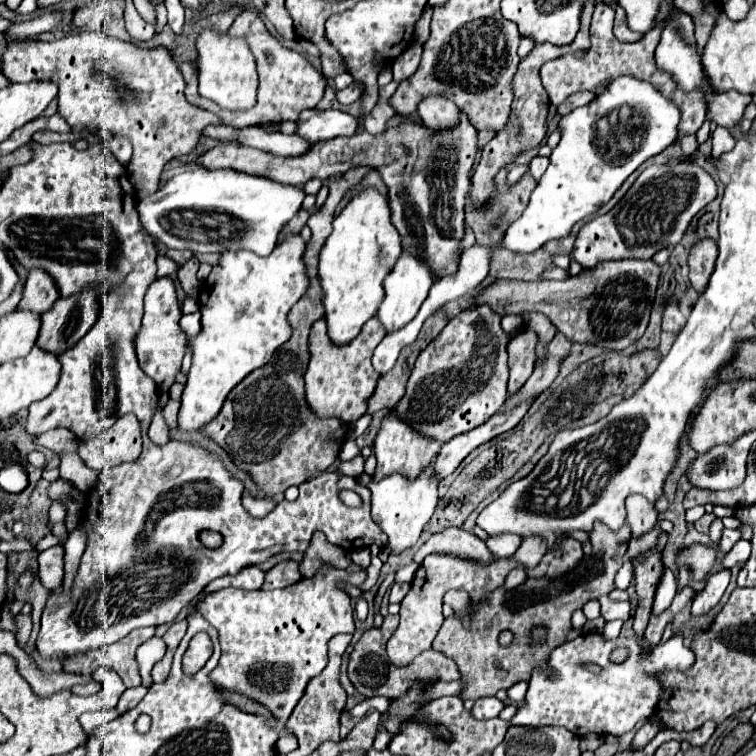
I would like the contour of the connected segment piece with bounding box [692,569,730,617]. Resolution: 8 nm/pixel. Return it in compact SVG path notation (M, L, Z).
M728 569L712 573L706 581L706 587L698 593L698 597L692 603L692 615L694 617L706 615L714 605L718 605L718 601L724 595L728 583L730 583L730 571Z

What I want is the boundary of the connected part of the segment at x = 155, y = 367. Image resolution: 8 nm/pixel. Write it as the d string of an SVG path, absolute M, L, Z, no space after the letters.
M160 277L156 279L144 297L144 319L142 319L142 329L136 339L136 351L138 351L138 363L146 375L150 375L156 383L158 389L170 391L170 387L176 381L176 375L182 367L182 357L186 351L186 337L178 325L182 317L178 299L176 299L176 287L170 277Z

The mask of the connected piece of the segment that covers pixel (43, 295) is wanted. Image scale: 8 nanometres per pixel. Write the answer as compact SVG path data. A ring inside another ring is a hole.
M32 269L24 283L24 295L22 295L18 309L42 315L52 309L58 297L60 293L56 285L52 283L52 277L42 269Z

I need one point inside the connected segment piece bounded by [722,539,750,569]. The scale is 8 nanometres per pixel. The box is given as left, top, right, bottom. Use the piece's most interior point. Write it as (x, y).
(739, 553)

